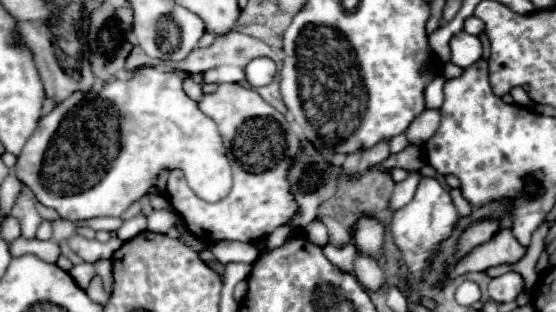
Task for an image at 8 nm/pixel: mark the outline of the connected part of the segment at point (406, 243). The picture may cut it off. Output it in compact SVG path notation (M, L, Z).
M421 178L413 200L395 212L393 222L391 222L391 232L393 232L395 244L401 248L403 256L407 260L409 272L415 282L425 272L427 260L433 256L437 244L451 234L451 228L457 222L457 218L459 218L459 214L451 202L449 192L435 178Z

